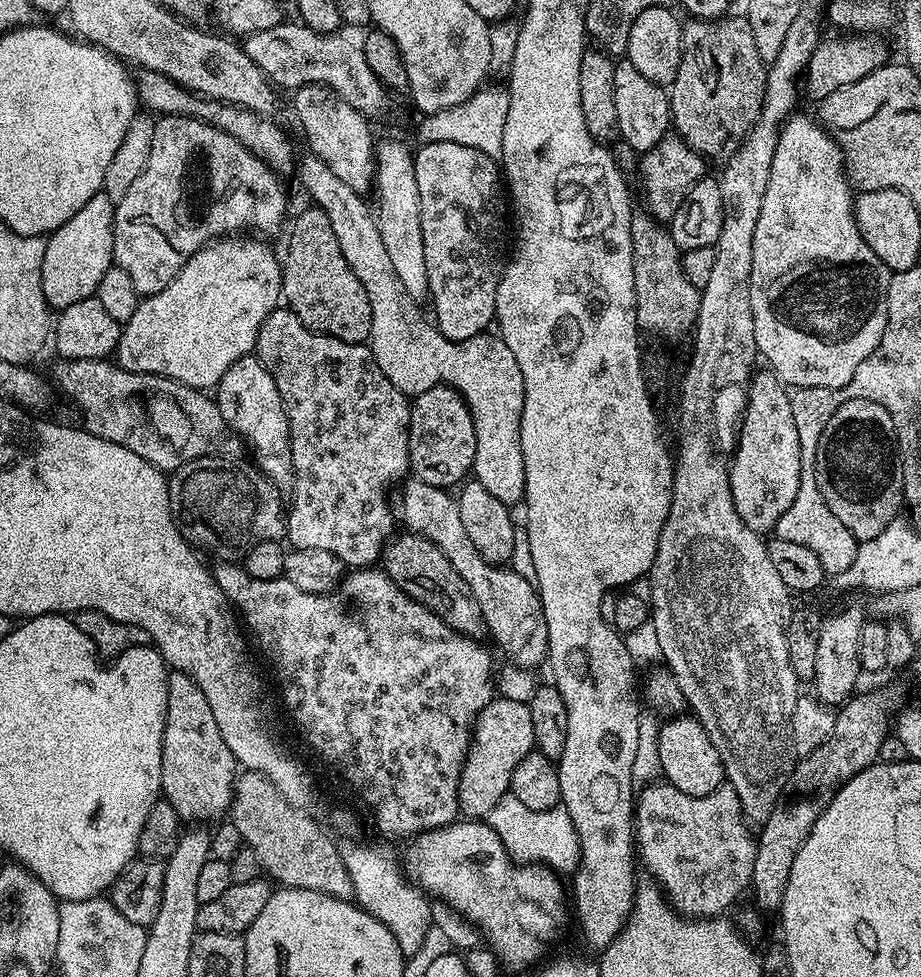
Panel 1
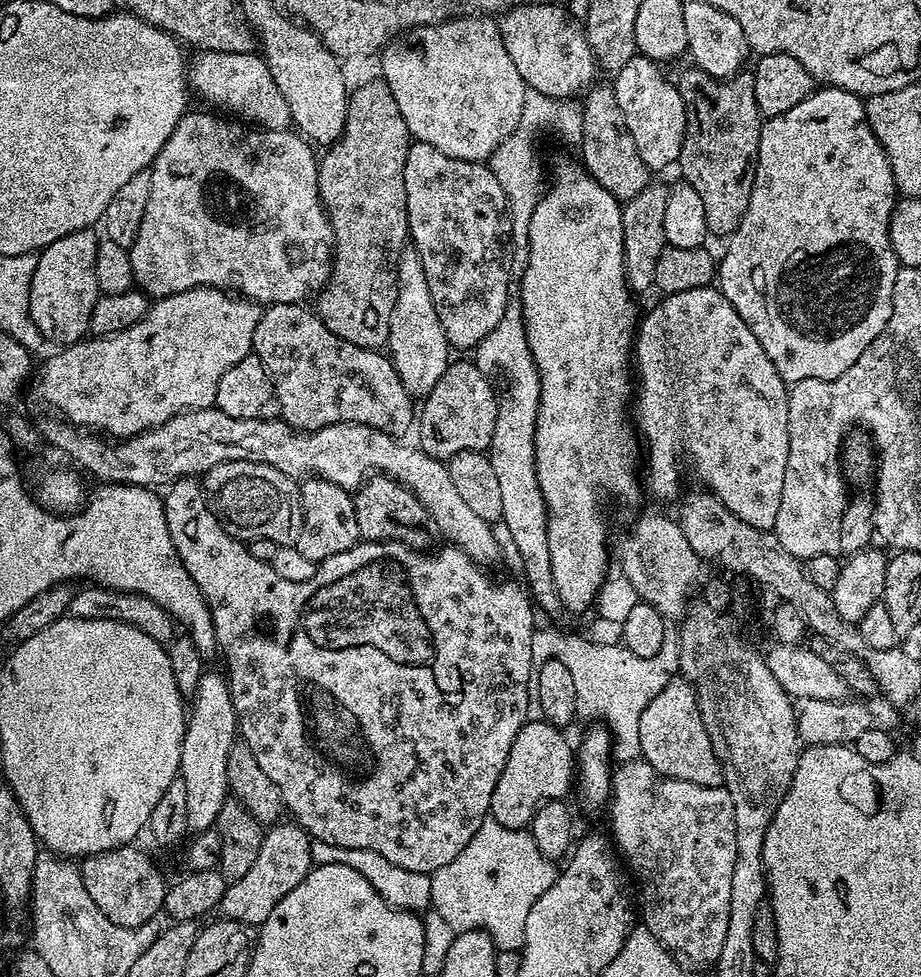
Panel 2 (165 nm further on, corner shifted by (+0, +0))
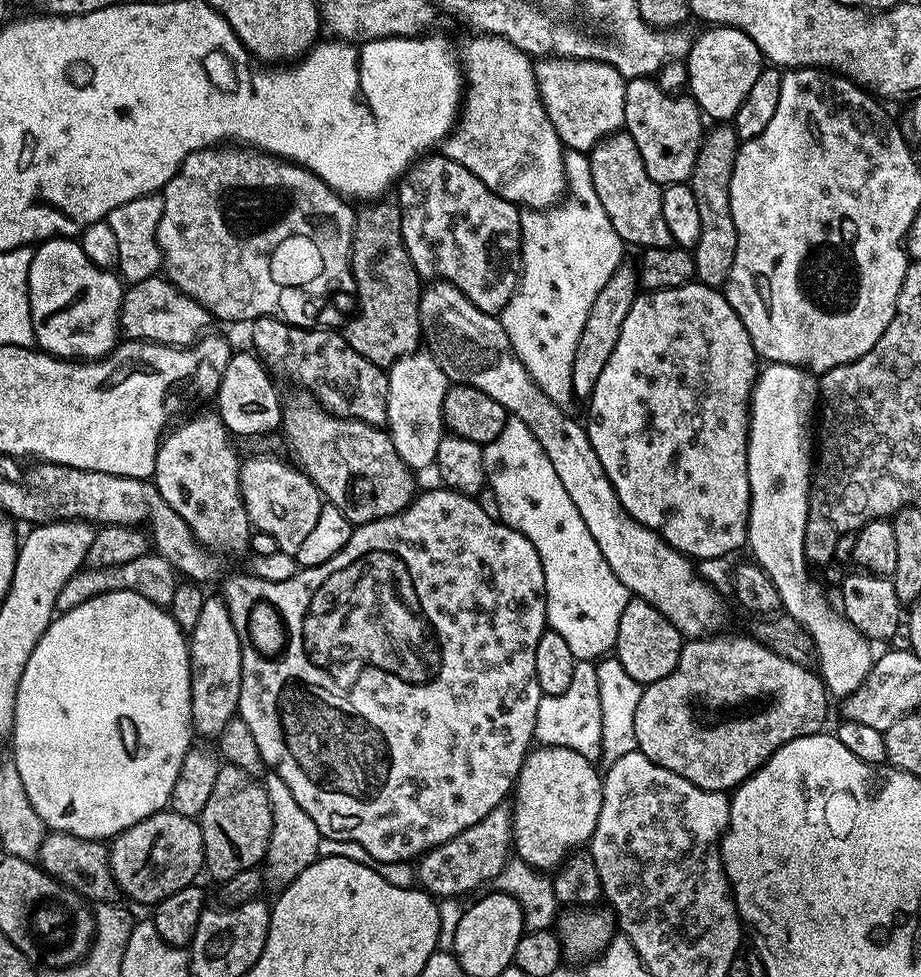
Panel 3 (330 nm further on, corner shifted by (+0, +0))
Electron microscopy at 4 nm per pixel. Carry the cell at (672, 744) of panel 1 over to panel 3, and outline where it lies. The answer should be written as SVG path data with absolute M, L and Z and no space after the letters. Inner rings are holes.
M720 635L689 639L680 652L678 666L666 678L658 678L658 682L644 688L638 710L634 710L634 738L637 749L650 762L674 770L674 774L702 790L728 794L786 742L825 731L830 693L811 667L774 654L751 635ZM752 688L760 688L760 708L752 705Z

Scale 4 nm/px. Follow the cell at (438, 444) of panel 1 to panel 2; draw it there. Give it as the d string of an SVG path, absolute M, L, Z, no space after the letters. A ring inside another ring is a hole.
M471 359L456 360L449 363L448 369L438 378L434 390L423 397L424 409L418 412L418 447L430 458L438 458L445 462L454 454L462 454L462 450L484 452L491 449L496 417L498 415L498 399L492 389L489 373L482 371Z

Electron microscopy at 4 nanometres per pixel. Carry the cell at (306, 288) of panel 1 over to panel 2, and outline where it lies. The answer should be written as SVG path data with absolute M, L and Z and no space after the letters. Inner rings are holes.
M375 78L376 80L368 80L365 84L360 84L351 89L348 97L348 113L346 114L346 122L344 123L344 133L340 135L337 143L331 145L327 149L325 156L321 155L318 160L318 194L320 201L324 207L324 213L328 215L328 221L332 227L332 239L334 241L334 251L332 254L331 272L328 275L327 283L320 288L318 295L315 297L314 311L319 316L321 322L326 326L326 330L330 330L334 334L338 334L338 338L342 338L346 342L350 342L354 346L362 346L363 348L383 349L388 343L388 335L390 334L390 314L394 310L394 298L398 298L398 286L396 285L396 269L393 261L388 261L388 252L399 254L404 251L406 243L409 241L408 235L408 211L406 210L406 154L408 147L413 144L412 135L408 132L406 126L406 118L402 118L402 114L398 110L398 102L394 102L394 94L390 90L390 86L383 78Z

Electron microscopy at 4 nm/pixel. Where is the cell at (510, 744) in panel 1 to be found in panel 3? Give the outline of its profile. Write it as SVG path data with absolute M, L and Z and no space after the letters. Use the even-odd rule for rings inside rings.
M536 746L529 751L528 757L524 759L522 770L516 779L514 799L511 801L510 807L512 810L512 846L515 855L527 862L531 868L537 870L545 870L544 868L552 868L551 870L559 869L560 865L572 855L574 850L583 849L591 841L594 830L598 826L598 814L602 814L602 790L604 789L601 769L598 770L596 768L598 767L595 763L588 761L581 754L578 754L577 751L566 749L564 746Z

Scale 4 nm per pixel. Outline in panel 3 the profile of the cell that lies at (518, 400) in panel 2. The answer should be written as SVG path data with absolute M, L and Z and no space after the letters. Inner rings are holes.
M565 151L564 154L564 173L566 174L566 182L568 183L566 195L563 201L556 205L555 208L546 208L543 210L524 210L520 214L520 266L516 282L516 293L510 298L501 312L498 313L500 325L506 330L506 338L510 338L510 346L514 350L514 354L522 362L522 366L526 366L526 370L532 375L532 380L540 389L542 394L546 394L546 398L550 398L556 404L568 406L573 403L572 395L572 367L574 366L574 350L578 346L578 338L582 334L582 326L586 326L586 314L590 310L590 306L594 306L594 298L598 298L598 294L602 290L602 286L606 286L606 282L610 282L610 278L625 263L626 245L622 237L618 234L618 230L614 230L614 226L610 226L610 218L606 214L606 209L602 207L602 201L598 198L598 190L594 190L594 178L590 174L590 162L587 155L582 152Z

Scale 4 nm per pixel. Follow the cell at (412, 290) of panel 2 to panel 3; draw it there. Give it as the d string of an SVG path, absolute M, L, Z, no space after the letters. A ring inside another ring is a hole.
M417 350L398 358L387 369L386 431L392 439L398 458L411 470L431 469L436 462L438 442L446 434L444 427L444 399L450 382L442 374L442 366L427 350Z

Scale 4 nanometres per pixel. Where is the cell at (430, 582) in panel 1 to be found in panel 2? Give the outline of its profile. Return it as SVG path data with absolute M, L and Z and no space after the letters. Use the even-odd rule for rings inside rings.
M373 476L365 479L364 483L354 493L356 501L356 517L360 540L386 540L397 544L407 544L417 550L432 550L441 543L442 537L434 518L418 502L418 498L406 486L389 476Z

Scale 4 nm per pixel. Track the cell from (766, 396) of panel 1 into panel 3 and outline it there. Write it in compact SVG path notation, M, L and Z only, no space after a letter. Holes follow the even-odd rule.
M693 282L677 288L658 288L649 291L647 295L648 297L644 297L644 294L637 295L636 301L630 306L630 314L626 314L618 330L618 342L615 343L606 367L603 368L598 382L594 382L594 390L586 401L588 407L586 427L590 446L598 456L604 477L614 488L618 502L630 518L657 532L671 548L693 561L716 560L727 552L743 549L748 542L748 511L750 510L748 416L752 388L756 385L758 357L750 342L750 334L746 334L746 326L742 326L742 318L738 318L734 306L730 306L728 297L723 291Z

